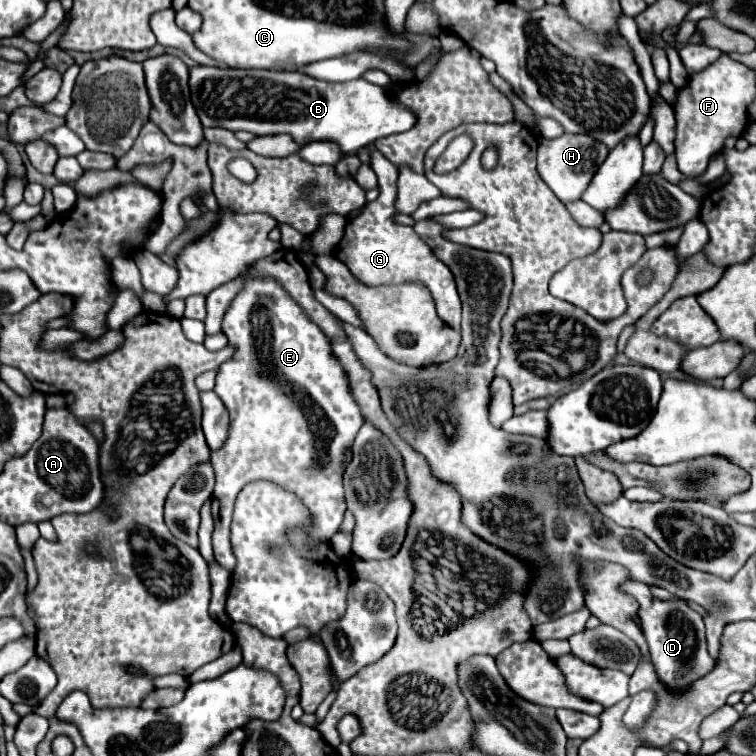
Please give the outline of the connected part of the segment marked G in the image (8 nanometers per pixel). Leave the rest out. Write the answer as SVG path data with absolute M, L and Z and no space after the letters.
M368 144L366 148L370 152L370 168L378 176L380 196L374 202L368 202L360 216L348 220L344 236L334 250L334 258L344 262L348 270L366 286L396 286L396 284L426 286L434 298L438 316L442 316L442 320L446 320L450 328L460 332L460 298L456 292L452 272L432 254L426 242L422 242L410 226L394 224L392 216L396 214L394 200L396 200L398 170L380 154L380 150L374 144Z

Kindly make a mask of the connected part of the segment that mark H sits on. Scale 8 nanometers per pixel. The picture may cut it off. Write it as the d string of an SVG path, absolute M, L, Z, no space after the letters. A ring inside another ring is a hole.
M562 134L560 138L545 139L537 149L537 171L540 178L548 184L548 188L556 194L556 198L564 204L580 200L582 192L590 184L598 166L606 160L608 150L604 144L598 144L590 136L584 134Z

